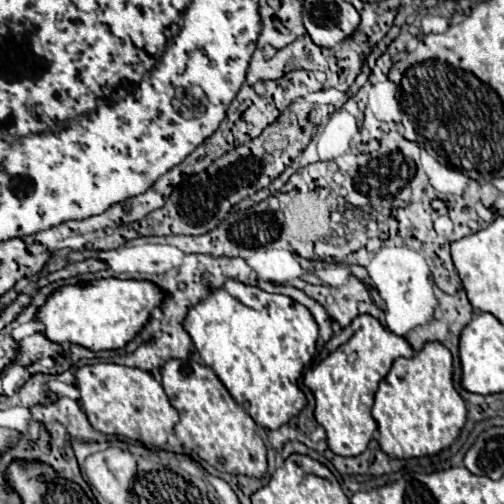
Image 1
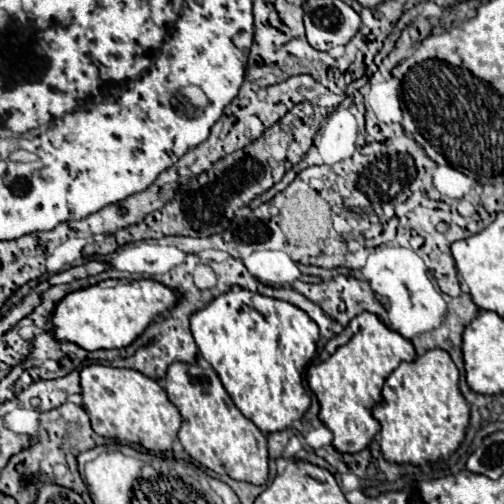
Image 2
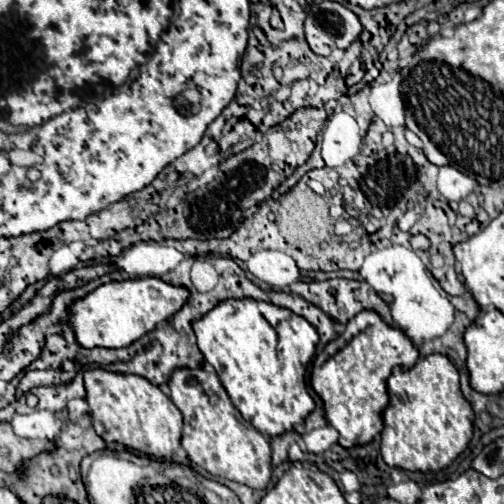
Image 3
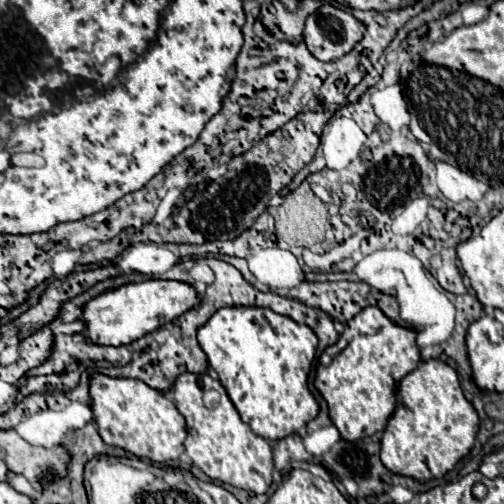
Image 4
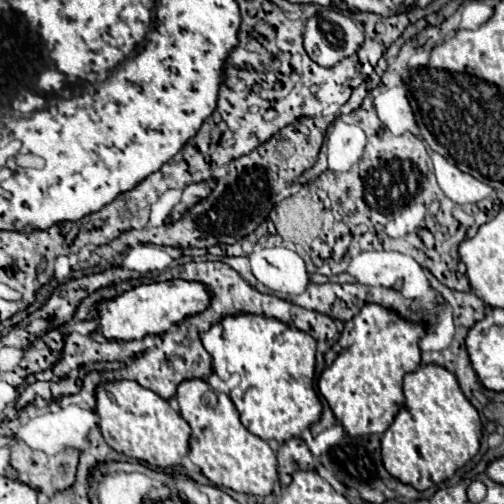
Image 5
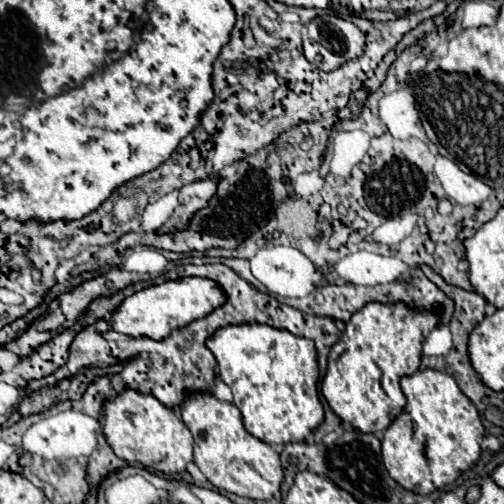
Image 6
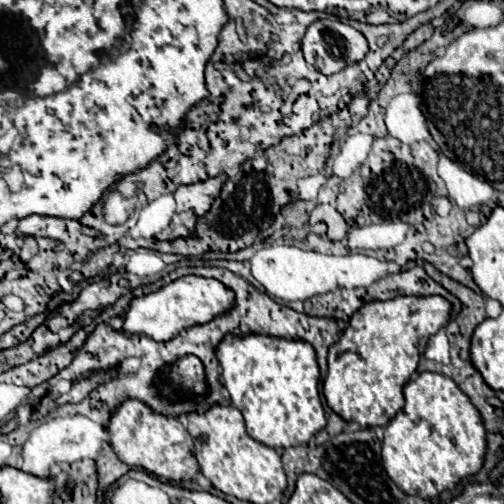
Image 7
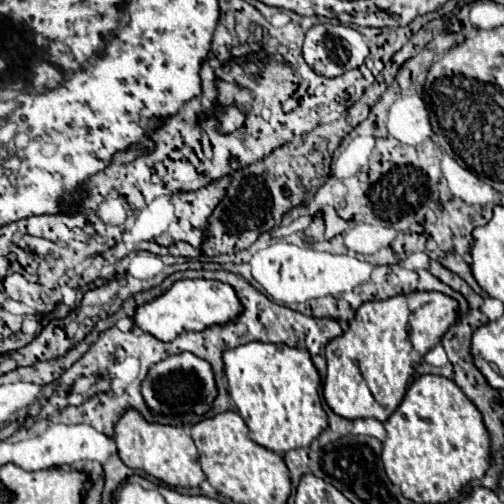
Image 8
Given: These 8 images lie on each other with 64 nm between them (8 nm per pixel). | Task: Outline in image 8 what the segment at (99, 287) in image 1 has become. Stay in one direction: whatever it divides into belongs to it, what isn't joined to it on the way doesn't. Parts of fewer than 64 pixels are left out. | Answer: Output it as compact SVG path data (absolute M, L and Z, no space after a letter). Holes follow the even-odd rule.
M178 280L164 296L154 298L152 302L140 306L136 310L134 322L136 326L150 332L158 340L170 342L178 334L182 334L182 330L200 332L204 328L210 328L212 324L228 324L236 320L236 316L240 316L242 312L244 306L230 284L218 280Z

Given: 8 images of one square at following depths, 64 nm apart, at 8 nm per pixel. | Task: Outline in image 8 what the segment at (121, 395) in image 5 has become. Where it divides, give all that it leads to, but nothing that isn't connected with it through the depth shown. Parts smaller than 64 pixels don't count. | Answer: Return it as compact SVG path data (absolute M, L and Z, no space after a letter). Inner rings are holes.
M128 410L118 420L114 430L116 430L114 440L118 446L118 454L128 468L142 470L148 476L172 488L198 488L206 478L198 462L198 450L194 446L194 440L182 426L174 428L174 426L148 424L136 410Z

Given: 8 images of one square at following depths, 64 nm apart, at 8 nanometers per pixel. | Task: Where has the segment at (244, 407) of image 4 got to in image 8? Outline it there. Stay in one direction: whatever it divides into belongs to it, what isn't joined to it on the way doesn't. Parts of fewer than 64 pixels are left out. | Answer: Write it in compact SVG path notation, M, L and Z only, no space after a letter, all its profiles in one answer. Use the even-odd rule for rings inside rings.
M248 342L224 352L224 370L230 396L250 430L252 442L284 454L284 450L310 446L326 430L328 416L322 410L318 394L320 376L306 350Z

